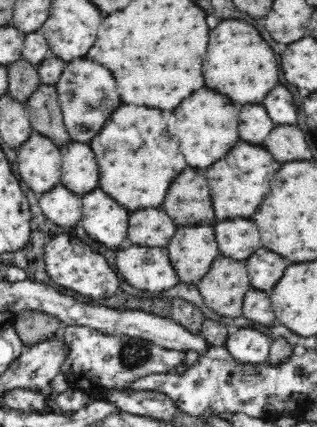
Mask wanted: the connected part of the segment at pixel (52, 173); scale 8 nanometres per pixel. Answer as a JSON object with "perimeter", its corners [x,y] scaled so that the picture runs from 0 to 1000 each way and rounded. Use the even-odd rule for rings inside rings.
{"perimeter":[[[114,307],[54,344],[57,405],[120,457],[192,429],[189,344],[155,321]]]}

